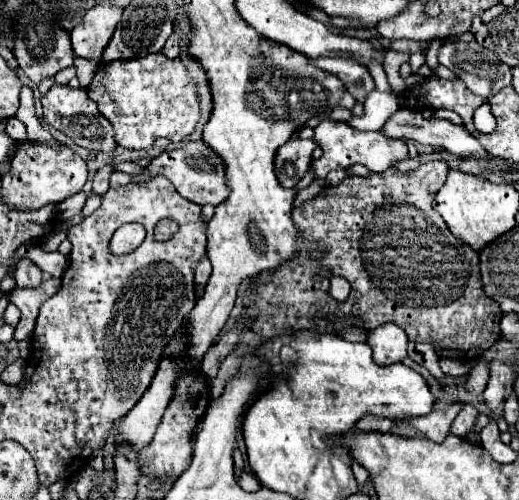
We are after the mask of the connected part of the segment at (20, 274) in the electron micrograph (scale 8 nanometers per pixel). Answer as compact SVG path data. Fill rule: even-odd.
M22 259L16 265L16 285L18 287L38 287L42 283L42 271L30 259Z

